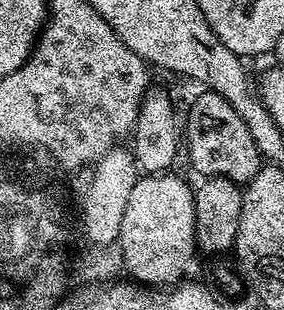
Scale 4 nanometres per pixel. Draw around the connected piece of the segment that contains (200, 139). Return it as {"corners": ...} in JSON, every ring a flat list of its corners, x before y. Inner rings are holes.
{"corners":[[210,90,200,91,200,96,191,104,187,116,185,112,185,156,200,173,200,177,224,176,234,184,243,186,258,174,261,157,249,126,241,122,237,110,221,98,221,94]]}

